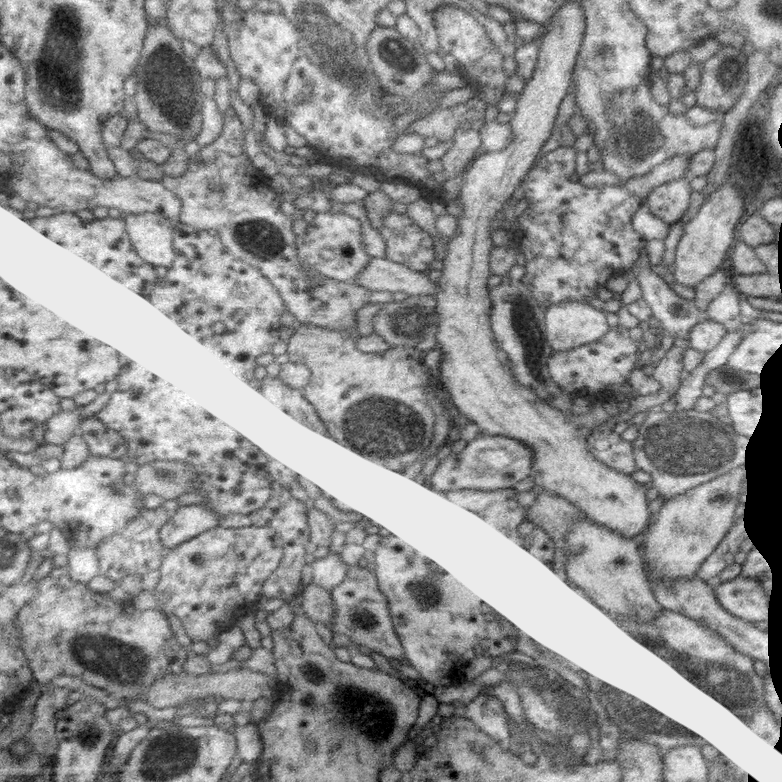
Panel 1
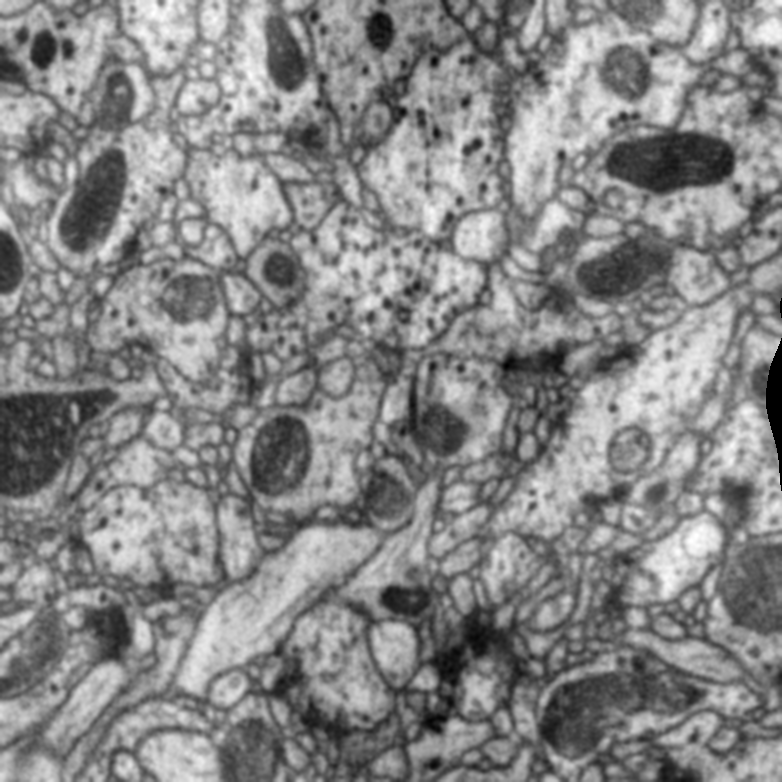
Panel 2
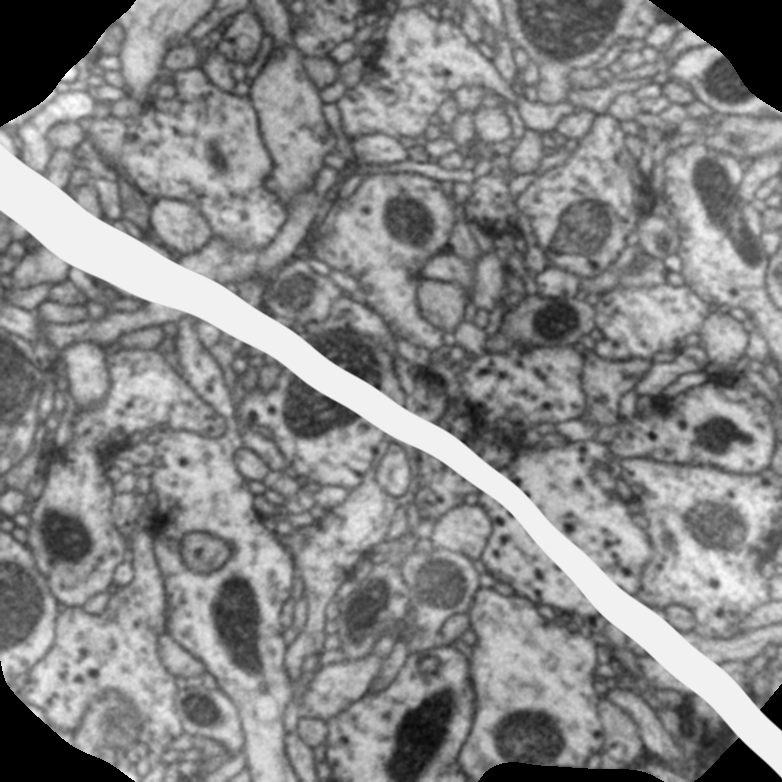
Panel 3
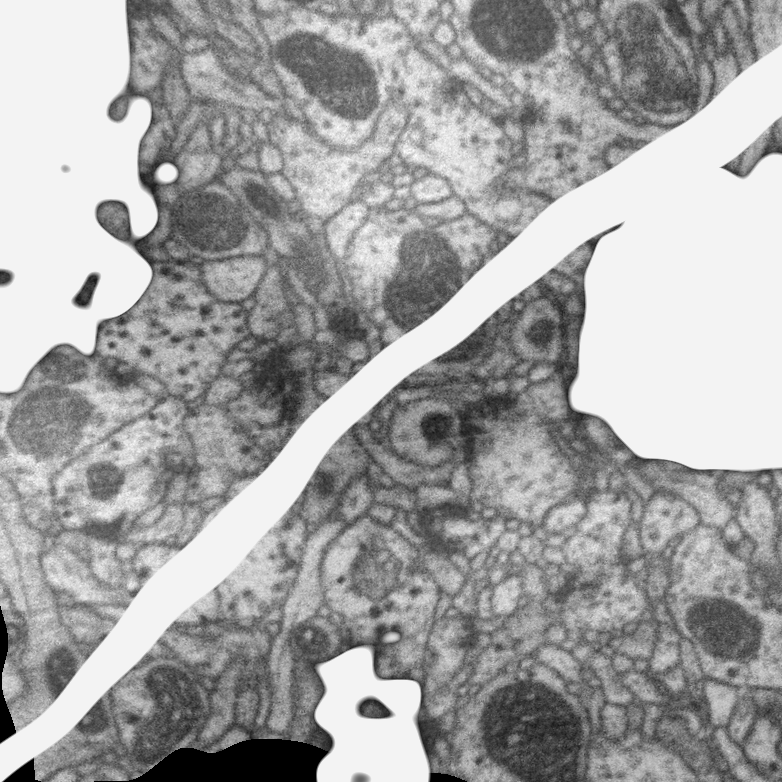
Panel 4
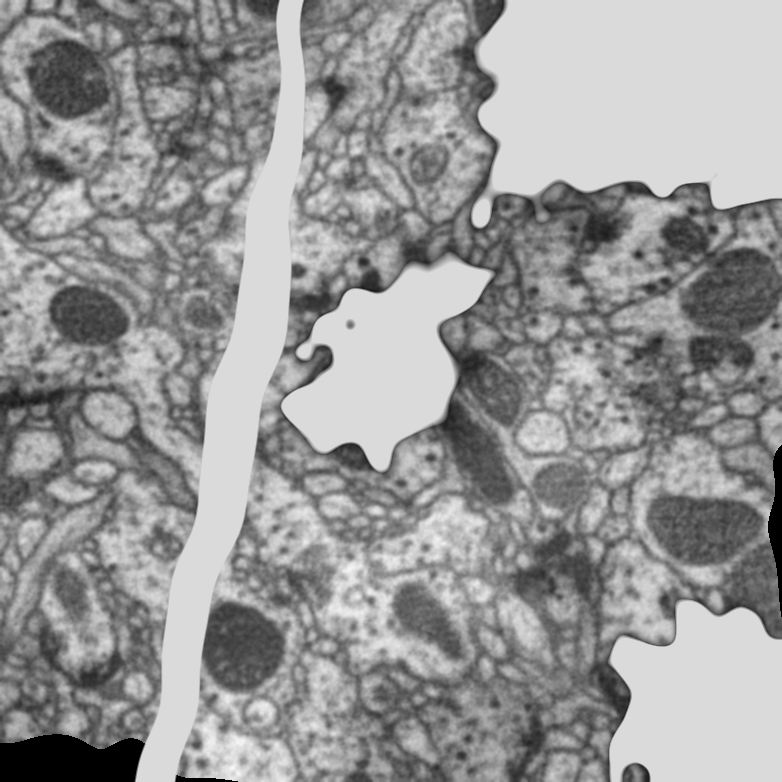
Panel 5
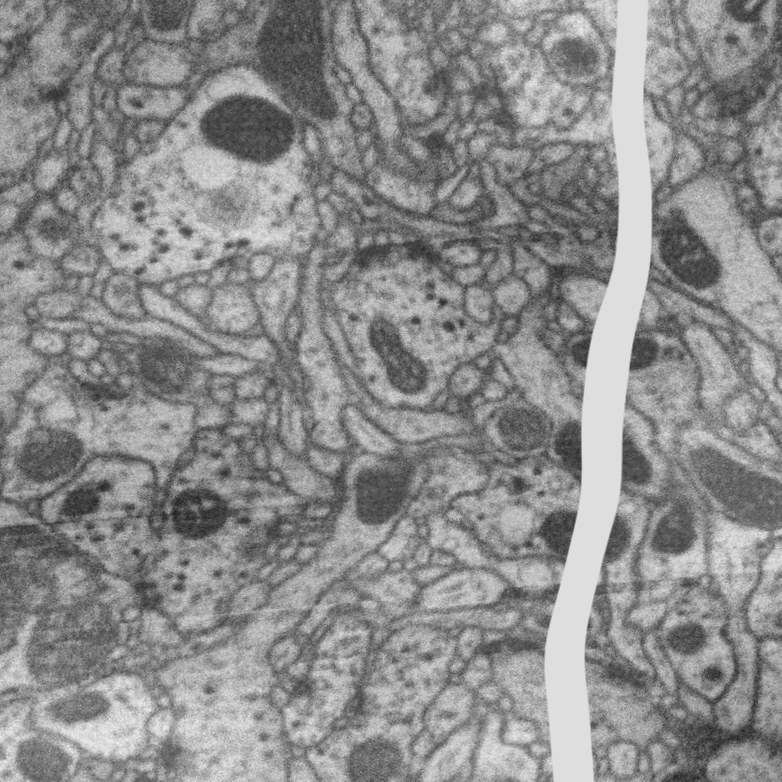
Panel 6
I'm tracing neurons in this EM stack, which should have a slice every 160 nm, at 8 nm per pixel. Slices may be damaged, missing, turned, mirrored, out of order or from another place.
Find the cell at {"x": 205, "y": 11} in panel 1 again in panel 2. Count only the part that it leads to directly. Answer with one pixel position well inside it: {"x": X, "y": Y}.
{"x": 694, "y": 278}

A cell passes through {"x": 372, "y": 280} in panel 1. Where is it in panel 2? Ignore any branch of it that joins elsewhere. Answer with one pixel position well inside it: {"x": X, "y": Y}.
{"x": 396, "y": 583}

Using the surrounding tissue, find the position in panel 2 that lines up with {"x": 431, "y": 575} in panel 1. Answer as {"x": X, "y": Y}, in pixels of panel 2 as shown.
{"x": 175, "y": 530}

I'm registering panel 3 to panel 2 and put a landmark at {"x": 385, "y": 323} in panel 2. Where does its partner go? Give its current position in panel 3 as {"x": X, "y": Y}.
{"x": 462, "y": 383}

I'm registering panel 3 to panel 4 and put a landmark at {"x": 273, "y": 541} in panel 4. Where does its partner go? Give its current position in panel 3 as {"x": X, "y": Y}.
{"x": 624, "y": 323}

